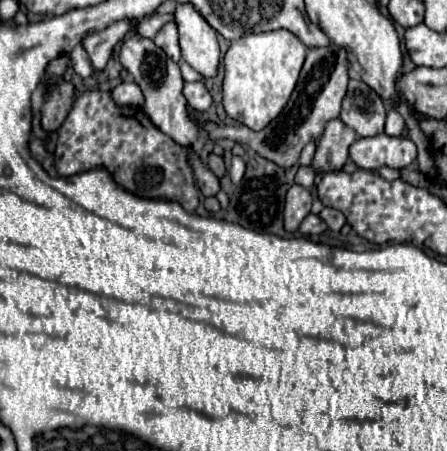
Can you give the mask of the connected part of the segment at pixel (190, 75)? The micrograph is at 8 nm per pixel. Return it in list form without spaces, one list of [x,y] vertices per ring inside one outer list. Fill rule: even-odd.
[[[184,60],[180,62],[180,70],[182,70],[184,82],[202,82],[202,80],[204,80],[204,76],[198,74],[198,72],[196,72],[192,66],[188,66]]]

